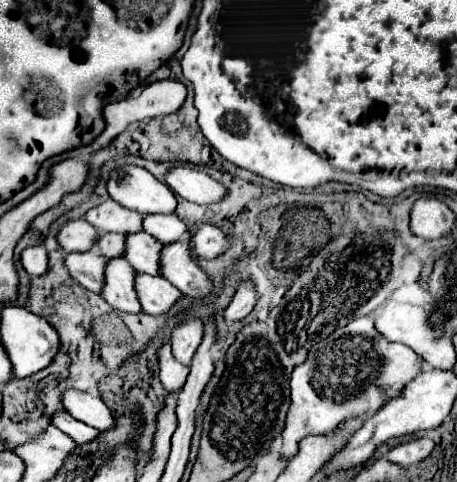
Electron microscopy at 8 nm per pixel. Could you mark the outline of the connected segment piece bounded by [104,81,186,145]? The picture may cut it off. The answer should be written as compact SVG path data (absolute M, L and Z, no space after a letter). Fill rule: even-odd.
M156 81L144 87L136 97L128 97L106 105L106 145L118 137L130 123L142 121L146 117L176 113L186 99L186 87L180 81Z

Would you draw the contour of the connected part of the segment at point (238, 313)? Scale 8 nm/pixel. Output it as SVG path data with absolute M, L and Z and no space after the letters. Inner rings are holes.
M242 281L238 287L238 293L234 295L232 303L224 311L224 319L230 323L242 321L250 315L254 305L256 305L256 289L248 281Z

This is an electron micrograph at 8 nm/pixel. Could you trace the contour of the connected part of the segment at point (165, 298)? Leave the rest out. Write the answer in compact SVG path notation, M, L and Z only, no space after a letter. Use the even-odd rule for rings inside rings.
M140 273L136 277L136 291L142 303L142 311L148 315L164 315L178 303L182 297L180 289L174 289L170 281L164 277L154 277L154 275L144 275Z

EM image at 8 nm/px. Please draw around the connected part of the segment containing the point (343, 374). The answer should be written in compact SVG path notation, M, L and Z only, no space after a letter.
M370 315L350 321L346 327L342 327L342 333L338 335L334 333L328 339L314 345L308 353L308 359L294 369L290 379L292 405L288 409L286 429L282 433L284 445L280 449L280 457L290 461L298 453L298 443L308 435L334 433L338 425L346 419L366 419L374 415L382 405L386 405L386 401L400 397L406 383L412 381L422 371L422 367L424 367L424 359L402 343L386 341L386 337L382 337L374 329L374 319Z

